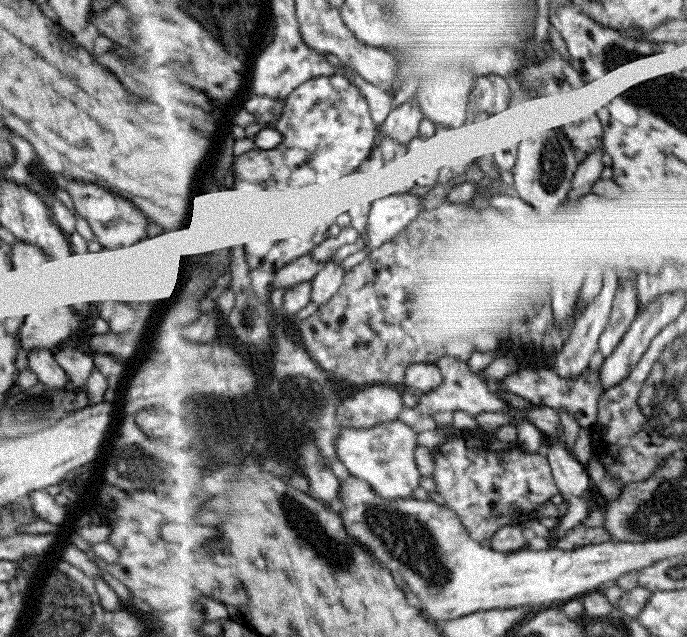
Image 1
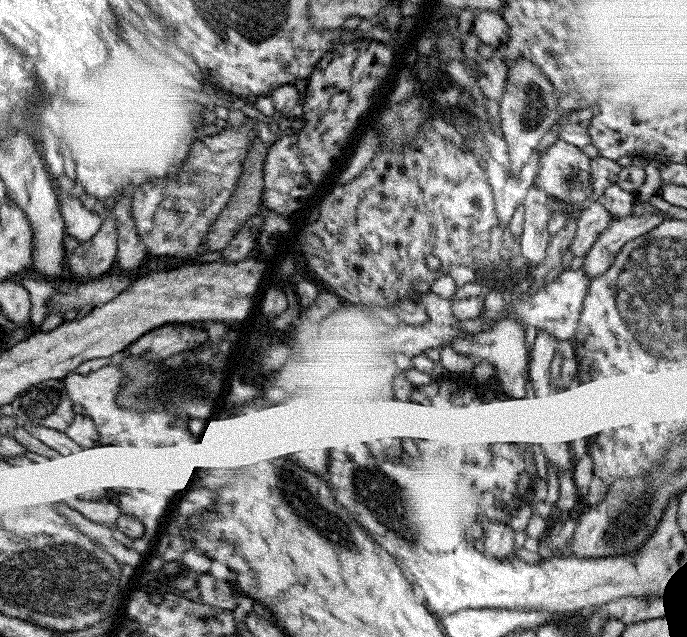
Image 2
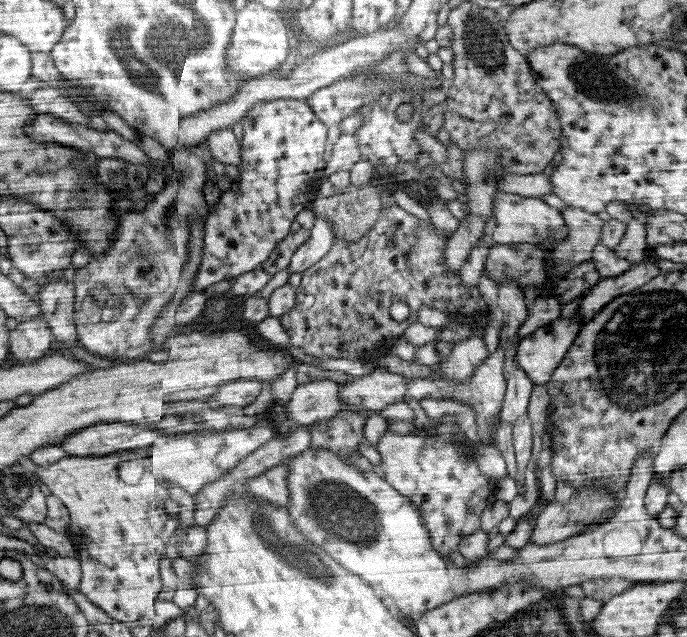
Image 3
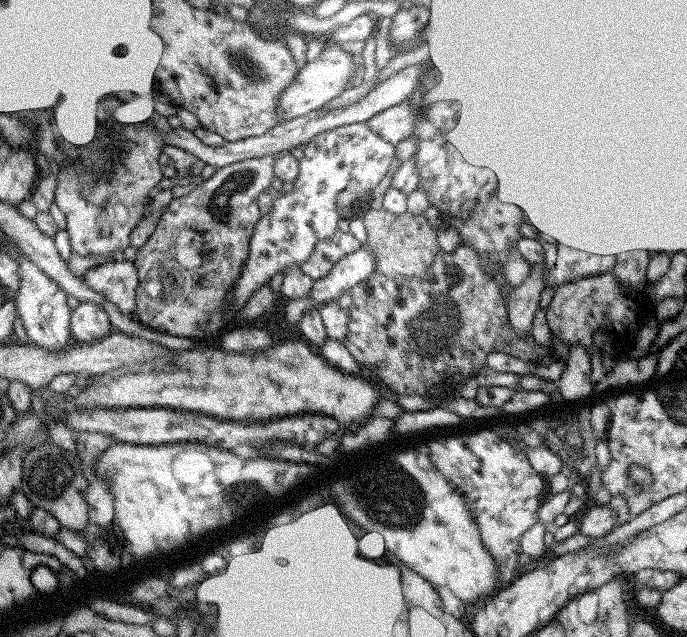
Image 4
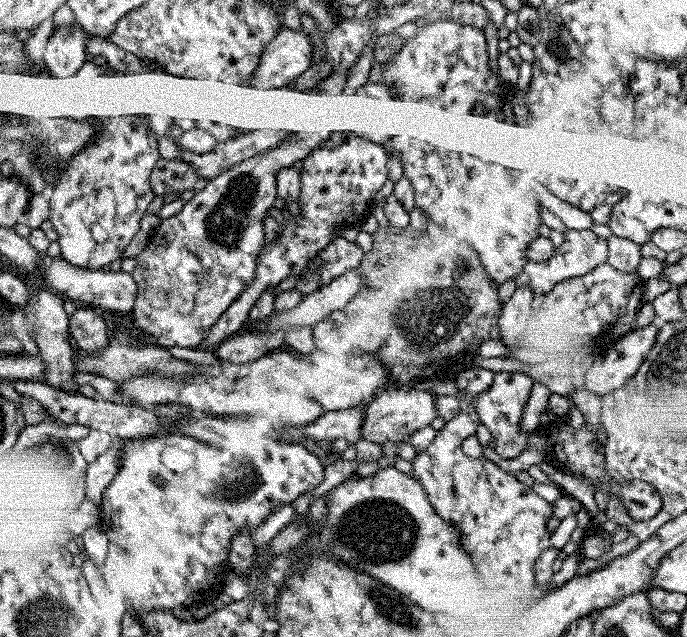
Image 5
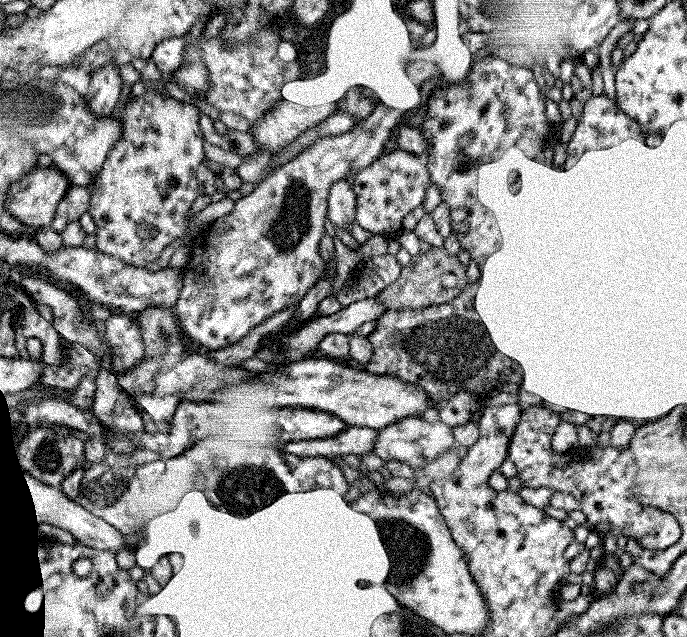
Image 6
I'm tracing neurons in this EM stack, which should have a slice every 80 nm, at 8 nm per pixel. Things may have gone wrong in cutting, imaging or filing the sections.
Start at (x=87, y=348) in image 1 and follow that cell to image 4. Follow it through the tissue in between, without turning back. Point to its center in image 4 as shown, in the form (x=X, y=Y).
(x=88, y=323)

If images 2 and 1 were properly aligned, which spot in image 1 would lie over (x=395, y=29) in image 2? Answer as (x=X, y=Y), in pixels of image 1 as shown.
(x=373, y=79)

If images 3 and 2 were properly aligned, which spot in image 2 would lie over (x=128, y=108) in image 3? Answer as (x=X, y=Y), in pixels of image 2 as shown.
(x=200, y=48)

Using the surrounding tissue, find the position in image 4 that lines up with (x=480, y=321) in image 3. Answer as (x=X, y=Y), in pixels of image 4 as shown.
(x=549, y=368)

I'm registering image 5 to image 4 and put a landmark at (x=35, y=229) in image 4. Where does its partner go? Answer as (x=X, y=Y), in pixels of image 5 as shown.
(x=26, y=245)

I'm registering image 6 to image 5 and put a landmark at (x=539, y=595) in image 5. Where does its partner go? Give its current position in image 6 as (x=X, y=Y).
(x=553, y=621)

